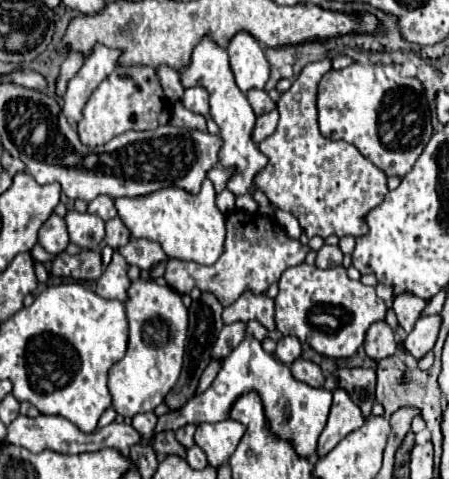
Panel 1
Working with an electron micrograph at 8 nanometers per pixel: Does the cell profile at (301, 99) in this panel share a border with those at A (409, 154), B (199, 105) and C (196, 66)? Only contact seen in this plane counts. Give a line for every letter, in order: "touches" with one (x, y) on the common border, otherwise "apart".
A: touches (341, 139)
B: apart
C: touches (262, 167)

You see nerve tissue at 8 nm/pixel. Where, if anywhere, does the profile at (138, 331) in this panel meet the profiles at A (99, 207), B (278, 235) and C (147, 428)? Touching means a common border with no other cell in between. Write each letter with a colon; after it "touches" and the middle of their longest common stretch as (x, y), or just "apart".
A: apart
B: touches (174, 290)
C: touches (141, 412)

